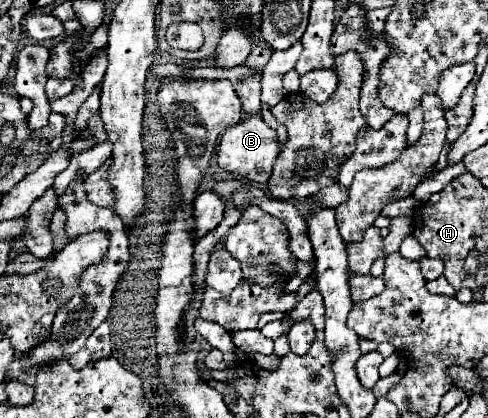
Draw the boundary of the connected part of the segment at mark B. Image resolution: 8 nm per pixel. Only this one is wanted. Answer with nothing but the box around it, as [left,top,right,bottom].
[216,115,282,183]

